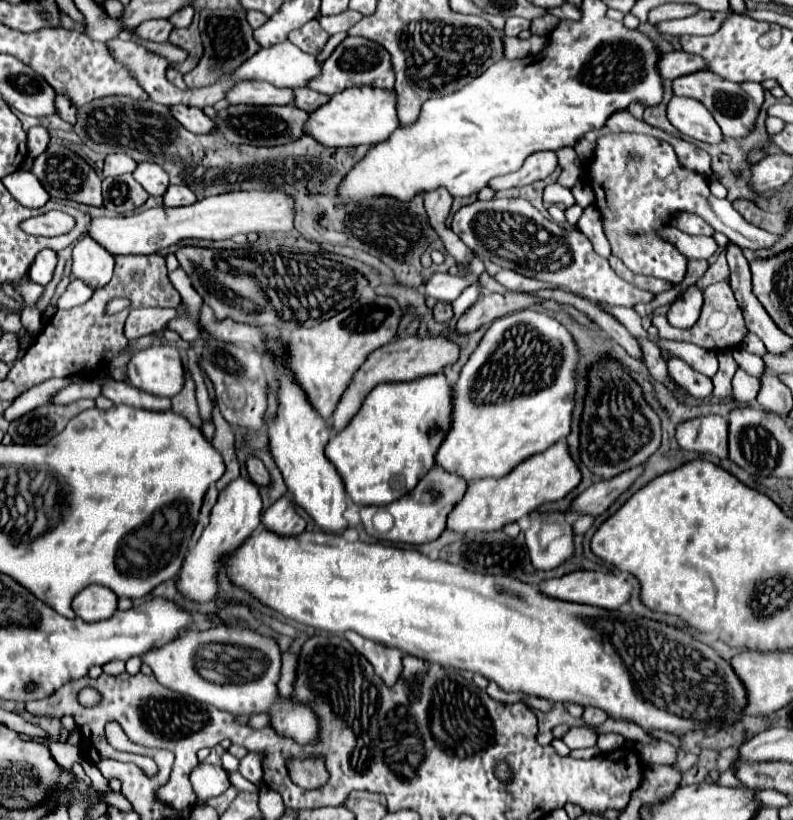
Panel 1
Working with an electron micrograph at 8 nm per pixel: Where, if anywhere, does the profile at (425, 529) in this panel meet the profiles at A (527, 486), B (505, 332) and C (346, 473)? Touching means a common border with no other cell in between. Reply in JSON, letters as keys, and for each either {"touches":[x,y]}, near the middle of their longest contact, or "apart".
{"A":{"touches":[453,505]},"B":{"touches":[451,474]},"C":{"touches":[401,495]}}

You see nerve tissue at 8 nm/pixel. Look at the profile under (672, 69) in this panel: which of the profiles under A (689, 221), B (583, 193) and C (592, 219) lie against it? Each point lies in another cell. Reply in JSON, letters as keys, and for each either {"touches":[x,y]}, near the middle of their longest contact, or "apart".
{"A":"apart","B":"apart","C":"apart"}

